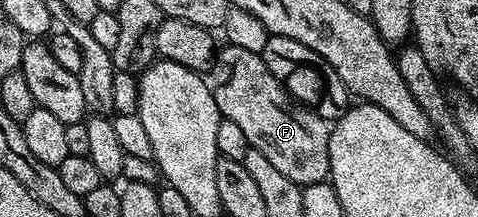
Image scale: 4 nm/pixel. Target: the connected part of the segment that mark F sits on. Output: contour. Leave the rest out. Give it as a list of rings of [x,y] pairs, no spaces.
[[[230,44],[218,51],[213,63],[213,89],[222,117],[233,120],[245,132],[252,150],[261,152],[284,175],[299,187],[328,181],[329,136],[332,123],[326,122],[302,102],[295,101],[283,83],[265,68],[262,54],[245,52]]]

